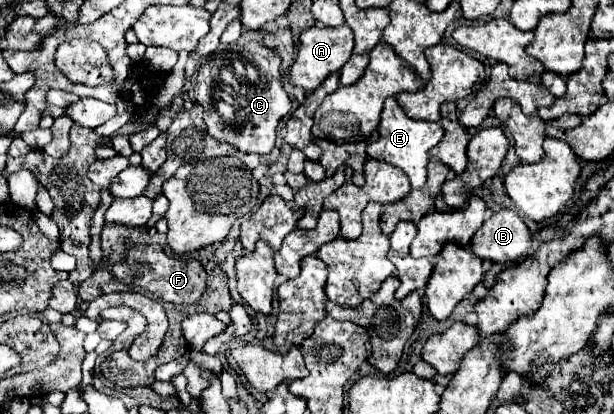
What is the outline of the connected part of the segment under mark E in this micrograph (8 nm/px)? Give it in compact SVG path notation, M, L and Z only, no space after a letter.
M387 98L383 104L381 112L381 122L379 122L379 140L367 144L367 156L375 160L389 162L397 168L401 168L413 188L421 188L427 178L427 158L429 150L441 140L443 128L439 122L421 122L421 120L411 120L403 108L397 104L395 98Z

